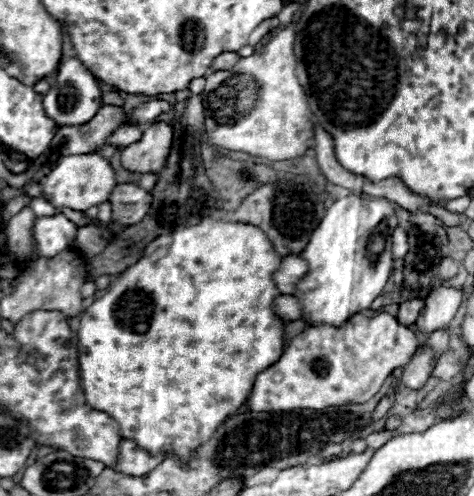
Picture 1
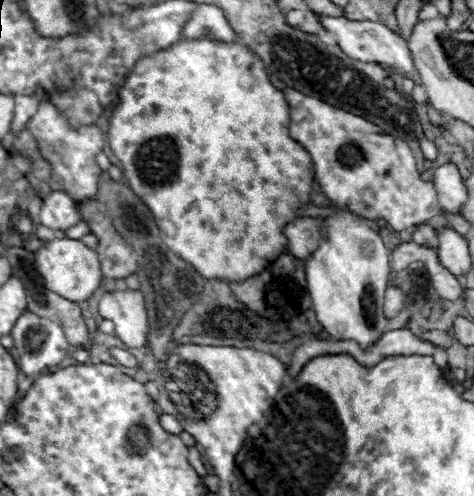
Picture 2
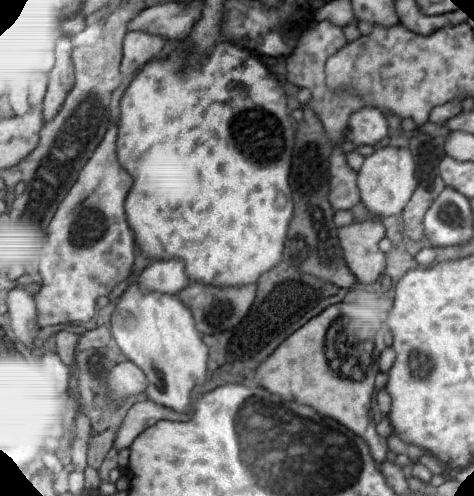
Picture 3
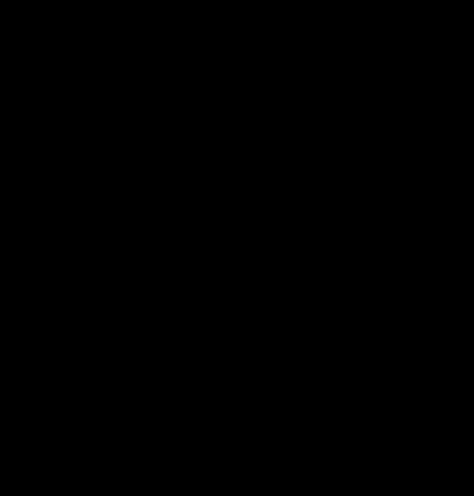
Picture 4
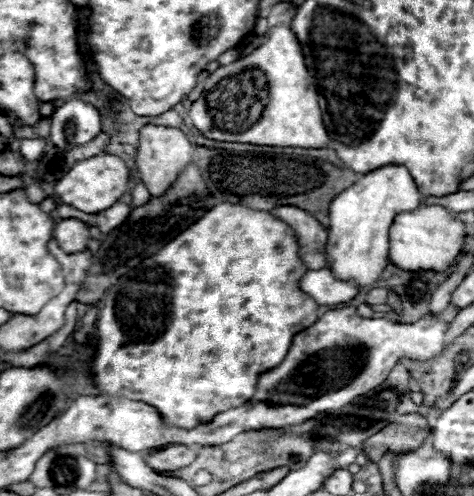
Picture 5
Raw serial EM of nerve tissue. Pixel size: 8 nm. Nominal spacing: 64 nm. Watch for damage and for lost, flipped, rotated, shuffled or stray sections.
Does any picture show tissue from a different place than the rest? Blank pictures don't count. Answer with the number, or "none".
none

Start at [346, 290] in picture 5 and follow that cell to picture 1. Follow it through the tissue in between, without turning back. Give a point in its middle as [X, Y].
[294, 267]

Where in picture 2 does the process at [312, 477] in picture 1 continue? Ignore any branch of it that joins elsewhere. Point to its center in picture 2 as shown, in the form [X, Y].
[368, 41]

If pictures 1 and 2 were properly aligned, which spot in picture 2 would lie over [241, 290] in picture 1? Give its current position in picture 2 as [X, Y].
[252, 209]

